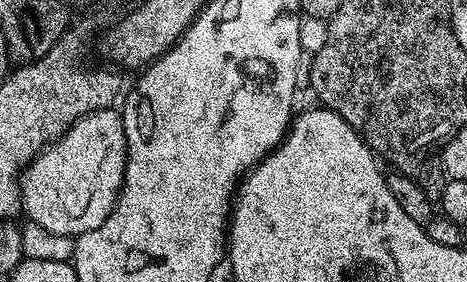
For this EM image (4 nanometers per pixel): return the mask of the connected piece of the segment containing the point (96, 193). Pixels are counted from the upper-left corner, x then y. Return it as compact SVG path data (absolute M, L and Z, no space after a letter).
M114 108L96 110L80 118L58 140L47 144L25 168L22 169L20 187L22 190L22 212L31 224L44 226L52 234L78 237L88 230L96 230L100 222L112 214L114 203L122 193L126 173L126 139L122 125L121 111Z

